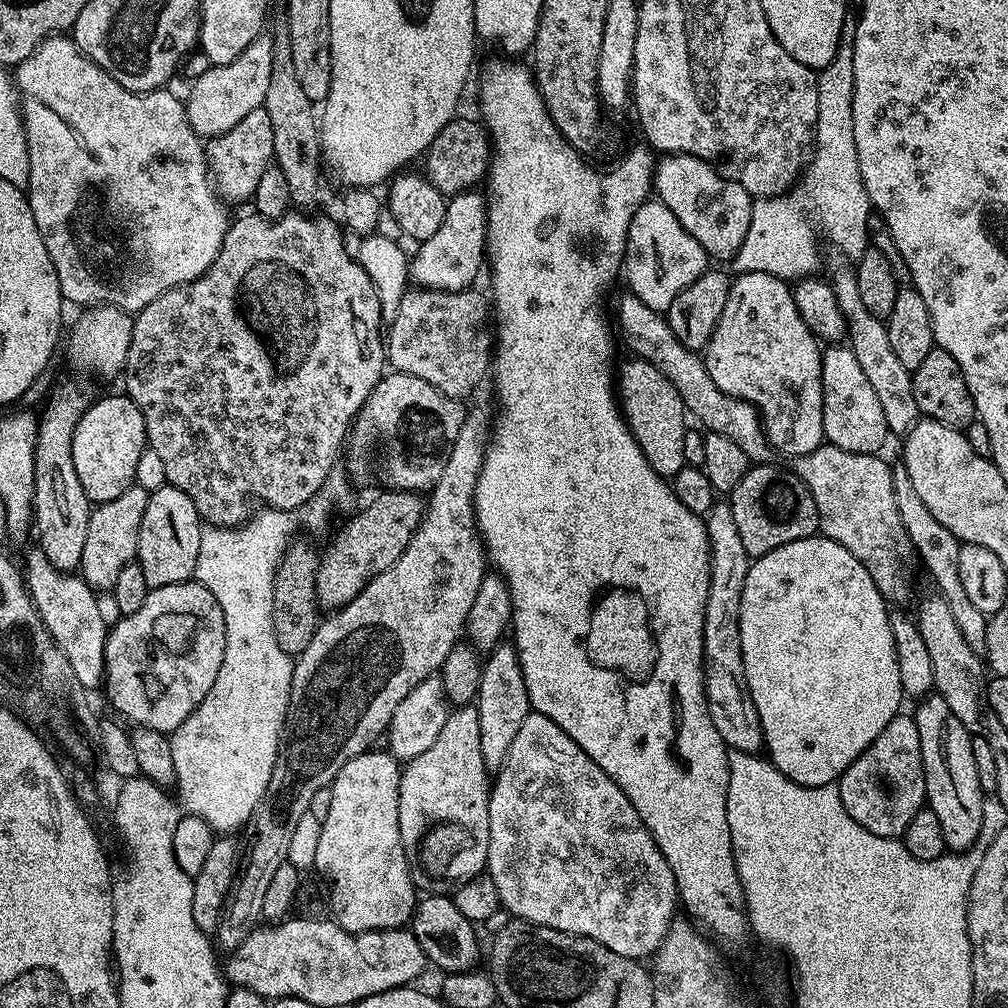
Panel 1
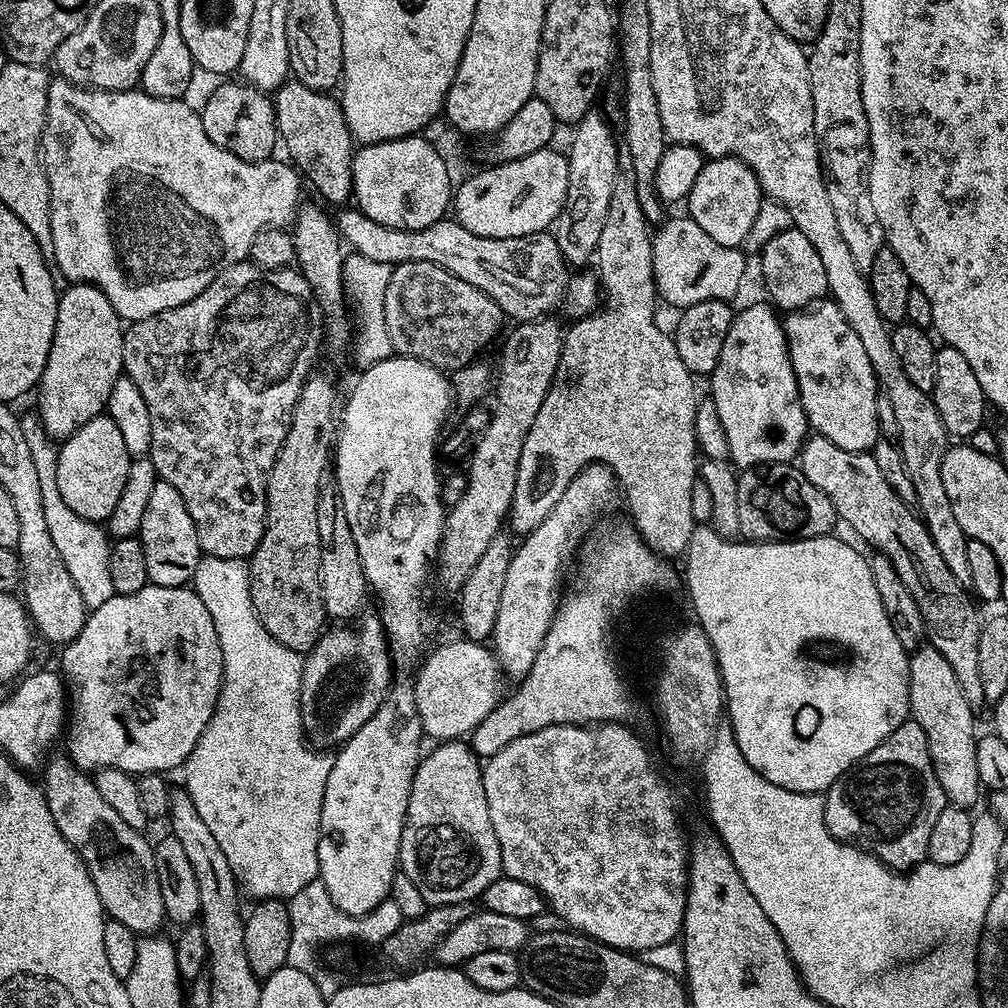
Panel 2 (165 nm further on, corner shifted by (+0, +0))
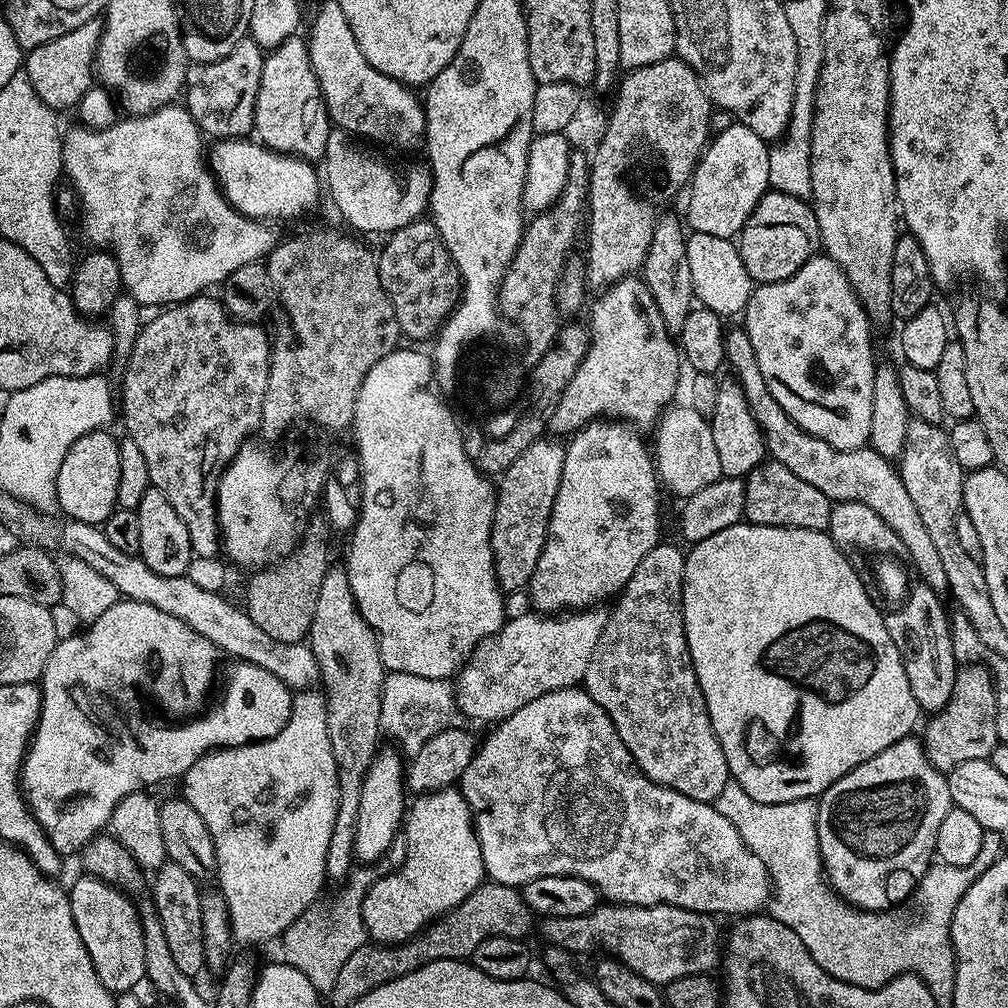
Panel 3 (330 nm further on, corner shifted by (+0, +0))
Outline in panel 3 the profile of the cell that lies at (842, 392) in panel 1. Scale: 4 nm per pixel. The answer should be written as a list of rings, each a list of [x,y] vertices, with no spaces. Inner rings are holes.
[[[817,254],[811,256],[793,276],[786,278],[782,282],[770,282],[753,287],[752,296],[748,299],[748,305],[744,307],[742,313],[742,327],[750,338],[750,346],[754,346],[754,358],[758,358],[758,370],[762,370],[762,378],[766,378],[766,386],[770,386],[770,394],[774,394],[774,399],[782,410],[795,422],[806,434],[814,438],[822,438],[822,442],[830,442],[838,450],[854,450],[865,447],[870,441],[870,417],[874,410],[874,374],[878,357],[872,353],[872,331],[873,325],[864,312],[863,306],[858,302],[846,274],[835,264],[830,257]]]

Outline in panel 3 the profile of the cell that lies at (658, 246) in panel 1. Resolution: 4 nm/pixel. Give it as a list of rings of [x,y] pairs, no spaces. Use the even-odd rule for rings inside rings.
[[[692,232],[686,239],[686,262],[690,262],[690,282],[695,299],[722,318],[739,317],[752,296],[754,282],[742,266],[740,249],[732,240],[714,238],[714,234]]]

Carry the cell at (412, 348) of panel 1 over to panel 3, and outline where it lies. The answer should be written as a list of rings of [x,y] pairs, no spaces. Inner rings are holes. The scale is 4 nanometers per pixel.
[[[421,218],[402,226],[385,240],[388,241],[385,242],[384,249],[379,249],[376,265],[382,286],[390,298],[390,306],[394,306],[394,318],[398,318],[401,333],[407,339],[408,336],[412,339],[409,341],[431,341],[460,300],[460,272],[456,268],[456,263],[450,258],[446,246],[440,241],[438,230],[428,218]]]

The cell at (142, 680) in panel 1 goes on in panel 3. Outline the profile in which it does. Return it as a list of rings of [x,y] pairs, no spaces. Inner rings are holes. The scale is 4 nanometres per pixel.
[[[121,598],[116,601],[114,606],[110,606],[110,610],[106,610],[106,614],[102,614],[102,618],[91,621],[85,628],[88,629],[85,632],[78,633],[77,636],[68,636],[65,640],[63,637],[57,643],[56,648],[46,662],[44,673],[41,674],[38,681],[42,706],[40,707],[40,718],[36,733],[33,736],[33,742],[29,745],[29,753],[32,757],[21,769],[21,791],[27,799],[28,807],[32,809],[32,816],[39,821],[41,828],[47,833],[48,841],[52,843],[54,850],[64,858],[68,858],[71,852],[79,853],[92,840],[93,833],[91,831],[80,832],[80,816],[88,816],[88,820],[92,824],[96,824],[101,820],[104,826],[111,825],[116,803],[122,798],[126,798],[128,794],[151,789],[153,787],[151,785],[152,779],[155,776],[160,780],[172,780],[175,776],[176,779],[183,777],[185,770],[192,765],[194,758],[191,754],[188,752],[160,752],[159,750],[154,750],[150,746],[146,746],[146,741],[140,736],[140,728],[142,727],[140,725],[140,716],[146,711],[144,696],[149,696],[161,708],[159,711],[165,717],[195,717],[203,709],[200,707],[208,700],[208,691],[211,690],[212,683],[216,680],[216,663],[222,659],[220,649],[214,646],[214,642],[210,642],[210,638],[195,632],[182,618],[176,618],[174,614],[168,614],[166,610],[160,610],[158,606],[152,606],[146,602]]]

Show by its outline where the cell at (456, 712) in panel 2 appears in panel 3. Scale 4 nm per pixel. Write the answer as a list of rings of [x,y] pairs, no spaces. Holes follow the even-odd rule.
[[[593,606],[583,610],[569,610],[559,614],[537,614],[528,610],[525,616],[505,619],[504,625],[482,641],[467,664],[460,669],[454,680],[457,706],[467,719],[505,720],[514,710],[522,710],[526,702],[534,702],[534,698],[542,698],[542,694],[550,694],[554,690],[577,687],[586,674],[586,666],[590,666],[590,654],[594,654],[594,646],[598,646],[598,638],[608,621],[608,612]]]

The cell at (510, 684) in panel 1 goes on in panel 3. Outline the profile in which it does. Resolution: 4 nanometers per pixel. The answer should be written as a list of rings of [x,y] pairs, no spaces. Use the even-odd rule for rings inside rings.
[[[601,418],[592,420],[585,428],[580,429],[571,437],[572,441],[567,441],[564,449],[564,465],[562,466],[562,482],[558,486],[558,498],[554,498],[554,510],[550,514],[550,526],[548,527],[548,537],[542,546],[542,554],[538,558],[538,566],[534,566],[534,574],[530,578],[526,589],[526,596],[532,599],[531,607],[540,614],[559,614],[569,610],[583,610],[599,605],[599,600],[604,600],[607,596],[615,597],[623,589],[624,584],[634,574],[638,562],[654,550],[656,544],[661,543],[660,536],[660,488],[656,475],[656,466],[653,457],[650,455],[650,448],[644,445],[644,440],[639,436],[641,433],[635,427],[621,422],[615,418]]]

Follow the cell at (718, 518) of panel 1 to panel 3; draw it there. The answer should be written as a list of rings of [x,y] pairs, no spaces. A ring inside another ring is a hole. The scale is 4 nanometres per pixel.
[[[690,406],[676,407],[669,407],[655,425],[654,463],[657,477],[680,476],[682,493],[689,494],[719,481],[722,476],[722,462],[718,462],[718,449],[714,447],[709,417],[698,414]]]

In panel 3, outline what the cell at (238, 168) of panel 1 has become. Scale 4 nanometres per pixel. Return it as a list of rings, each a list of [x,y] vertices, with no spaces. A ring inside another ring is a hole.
[[[245,38],[238,42],[238,46],[234,46],[234,50],[230,50],[230,54],[226,54],[226,58],[218,58],[218,62],[209,64],[192,64],[187,69],[187,81],[182,92],[182,100],[205,137],[213,141],[238,140],[247,137],[253,131],[254,102],[258,98],[258,82],[262,78],[265,55],[265,49],[261,48],[255,40]]]

